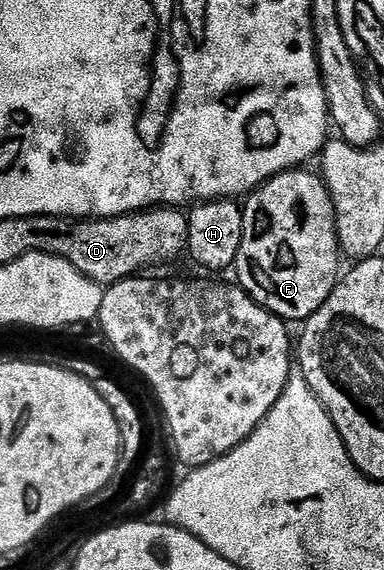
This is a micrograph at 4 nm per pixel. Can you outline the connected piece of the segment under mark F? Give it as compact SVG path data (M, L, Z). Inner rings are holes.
M292 170L277 174L273 179L266 180L261 187L256 188L254 192L246 197L245 203L242 205L243 233L241 234L241 250L237 250L237 258L233 265L233 272L239 275L237 277L239 287L244 288L262 308L268 308L273 315L280 316L281 319L288 322L294 322L294 320L299 320L298 322L307 321L327 301L329 294L341 279L341 268L339 272L341 253L339 250L339 239L337 238L337 226L335 225L335 207L331 201L331 195L323 181L322 175L315 173L314 176L311 172L303 171L307 170Z

